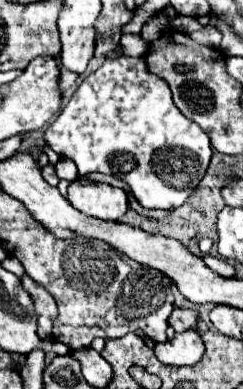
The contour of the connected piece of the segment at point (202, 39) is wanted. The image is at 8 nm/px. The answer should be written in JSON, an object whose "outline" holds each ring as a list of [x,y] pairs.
{"outline":[[[209,25],[201,30],[194,31],[189,36],[200,45],[214,48],[218,48],[222,40],[222,34],[216,28],[212,28]]]}

